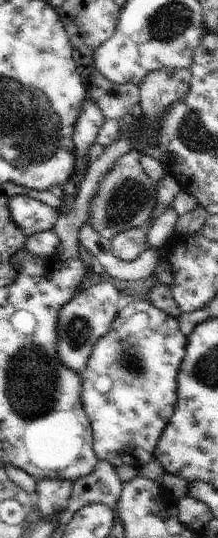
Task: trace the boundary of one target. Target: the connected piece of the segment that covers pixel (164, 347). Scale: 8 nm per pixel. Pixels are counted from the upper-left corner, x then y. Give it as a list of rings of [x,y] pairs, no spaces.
[[[131,298],[130,303],[118,312],[118,315],[112,322],[110,331],[95,343],[94,349],[87,361],[87,366],[82,373],[83,390],[81,398],[83,399],[83,408],[86,410],[89,420],[91,421],[93,429],[93,450],[98,460],[108,461],[108,463],[115,468],[121,465],[132,465],[132,467],[138,469],[155,457],[158,440],[166,427],[167,421],[172,417],[175,410],[177,402],[177,373],[182,365],[188,340],[185,333],[180,329],[178,318],[158,309],[154,304],[148,301],[143,302],[139,301],[138,298]]]

